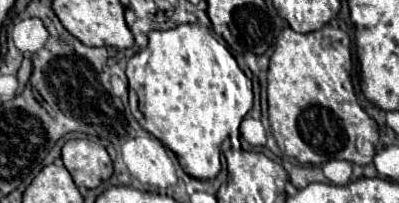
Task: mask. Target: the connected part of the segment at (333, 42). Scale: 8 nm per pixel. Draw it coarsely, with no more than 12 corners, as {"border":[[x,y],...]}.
{"border":[[280,33],[268,119],[282,153],[372,163],[350,37]]}

